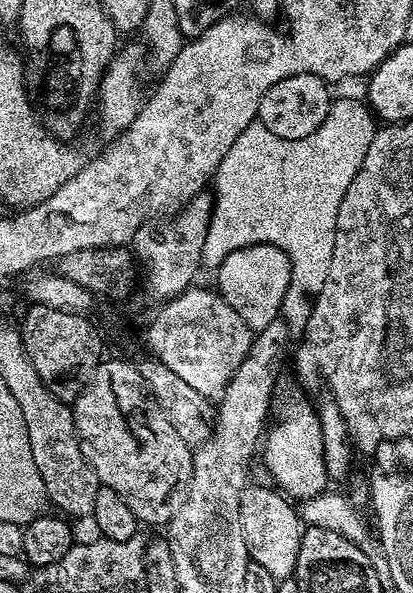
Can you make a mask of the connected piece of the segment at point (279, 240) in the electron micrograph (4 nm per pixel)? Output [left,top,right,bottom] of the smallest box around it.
[203,99,376,334]

